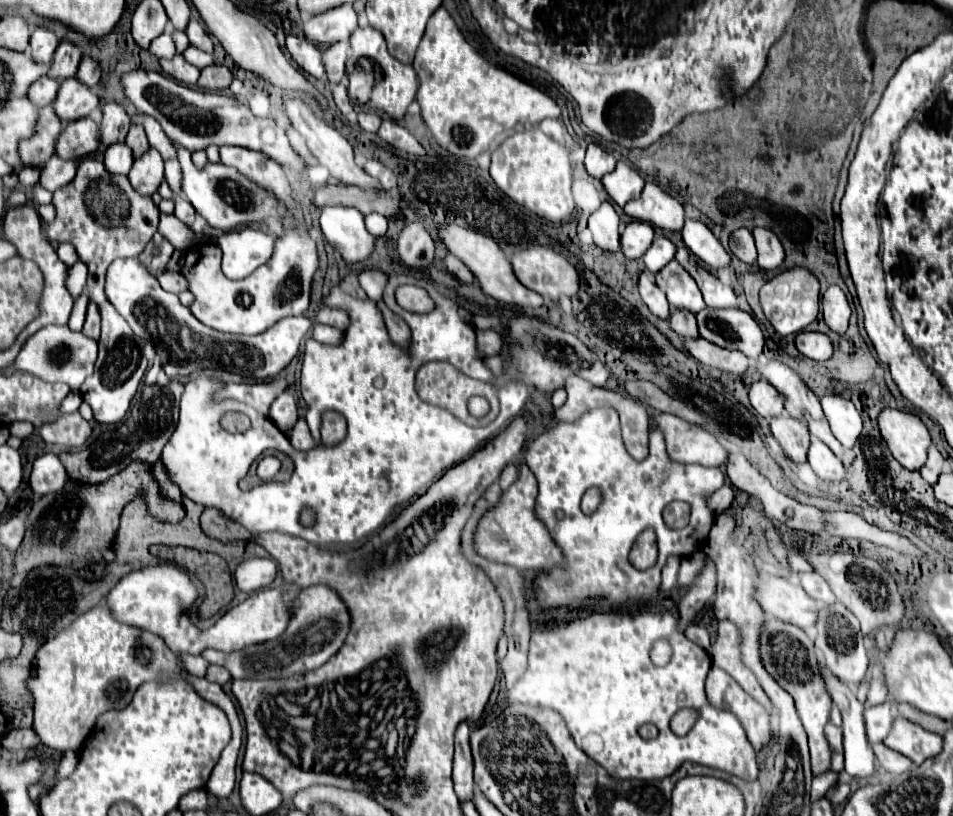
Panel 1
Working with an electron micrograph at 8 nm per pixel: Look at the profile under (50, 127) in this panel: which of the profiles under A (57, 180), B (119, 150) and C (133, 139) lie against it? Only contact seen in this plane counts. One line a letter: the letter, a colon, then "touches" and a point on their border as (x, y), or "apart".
A: touches (46, 161)
B: apart
C: apart

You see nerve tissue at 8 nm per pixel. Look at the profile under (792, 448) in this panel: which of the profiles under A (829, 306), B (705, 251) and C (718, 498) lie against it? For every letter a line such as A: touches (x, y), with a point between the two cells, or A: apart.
A: apart
B: apart
C: apart

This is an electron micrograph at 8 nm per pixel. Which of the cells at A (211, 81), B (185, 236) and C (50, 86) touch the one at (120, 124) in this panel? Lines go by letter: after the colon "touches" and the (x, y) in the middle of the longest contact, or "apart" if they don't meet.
A: apart
B: apart
C: apart

